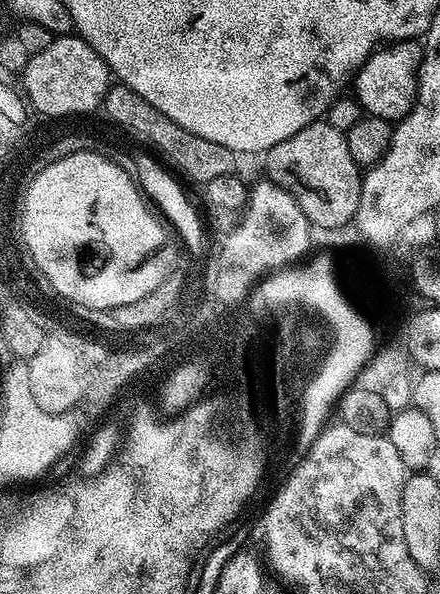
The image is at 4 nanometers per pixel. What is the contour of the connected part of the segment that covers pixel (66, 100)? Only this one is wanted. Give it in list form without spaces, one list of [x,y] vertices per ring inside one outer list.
[[[57,34],[54,35],[51,46],[47,50],[39,50],[39,54],[29,56],[25,64],[25,80],[23,76],[23,91],[29,102],[36,102],[37,106],[33,109],[34,113],[41,116],[51,116],[50,118],[62,118],[67,112],[82,112],[85,110],[88,114],[95,113],[105,103],[105,96],[109,93],[111,87],[111,73],[103,58],[86,40],[82,40],[76,34]]]

